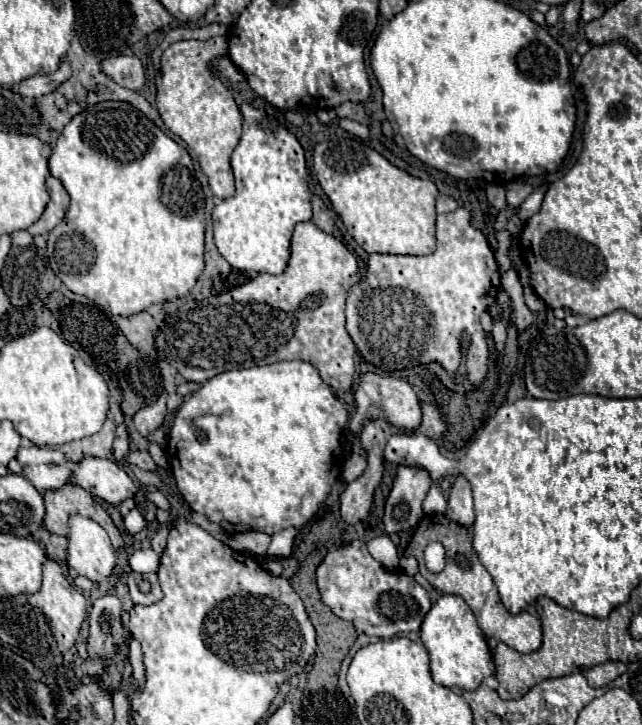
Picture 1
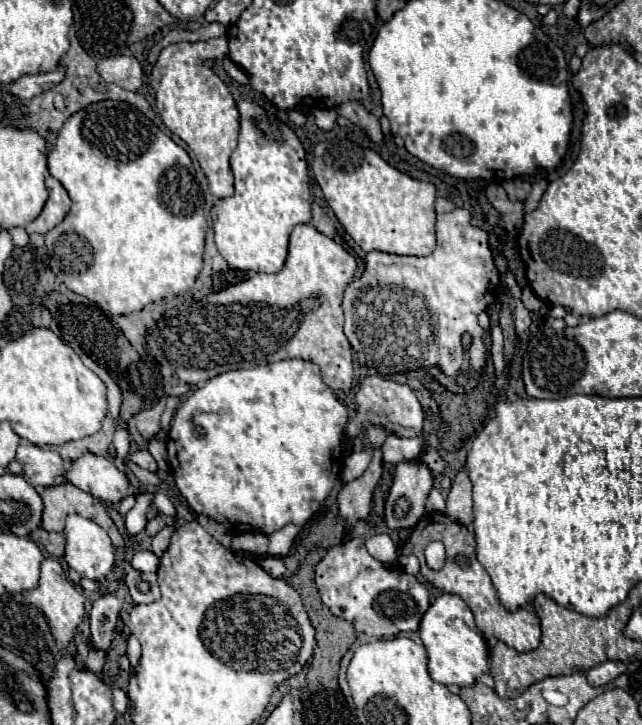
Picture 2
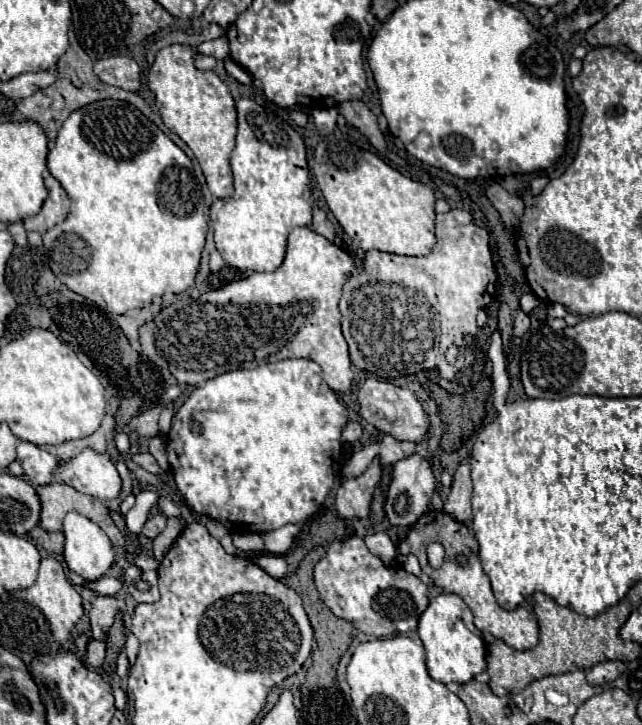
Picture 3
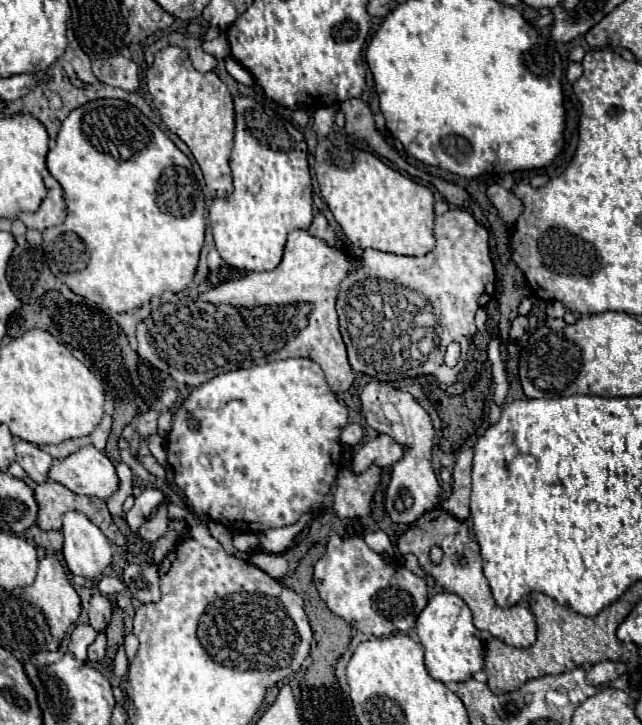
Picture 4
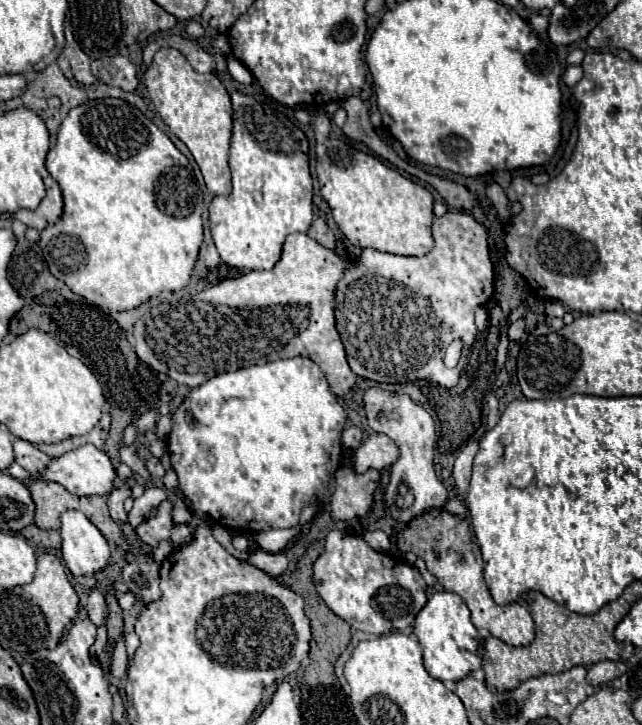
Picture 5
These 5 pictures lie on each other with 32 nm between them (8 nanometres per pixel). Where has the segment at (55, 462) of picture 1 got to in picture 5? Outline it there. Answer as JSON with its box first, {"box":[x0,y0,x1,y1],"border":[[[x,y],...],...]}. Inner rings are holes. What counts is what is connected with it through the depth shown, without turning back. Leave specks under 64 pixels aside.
{"box":[14,438,50,474],"border":[[[20,438],[14,440],[14,454],[16,454],[16,462],[32,474],[42,470],[50,462],[50,458],[44,452],[40,452],[34,444]]]}

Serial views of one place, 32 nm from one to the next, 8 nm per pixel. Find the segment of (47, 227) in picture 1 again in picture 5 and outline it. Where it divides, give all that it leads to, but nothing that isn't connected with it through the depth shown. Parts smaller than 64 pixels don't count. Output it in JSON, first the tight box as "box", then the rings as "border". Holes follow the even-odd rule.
{"box":[14,174,62,228],"border":[[[50,174],[44,176],[44,184],[46,184],[46,196],[42,198],[40,206],[36,210],[18,210],[14,214],[16,220],[22,220],[26,226],[32,228],[46,228],[48,224],[58,222],[60,214],[62,214],[62,194],[60,194],[60,186],[50,178]]]}

